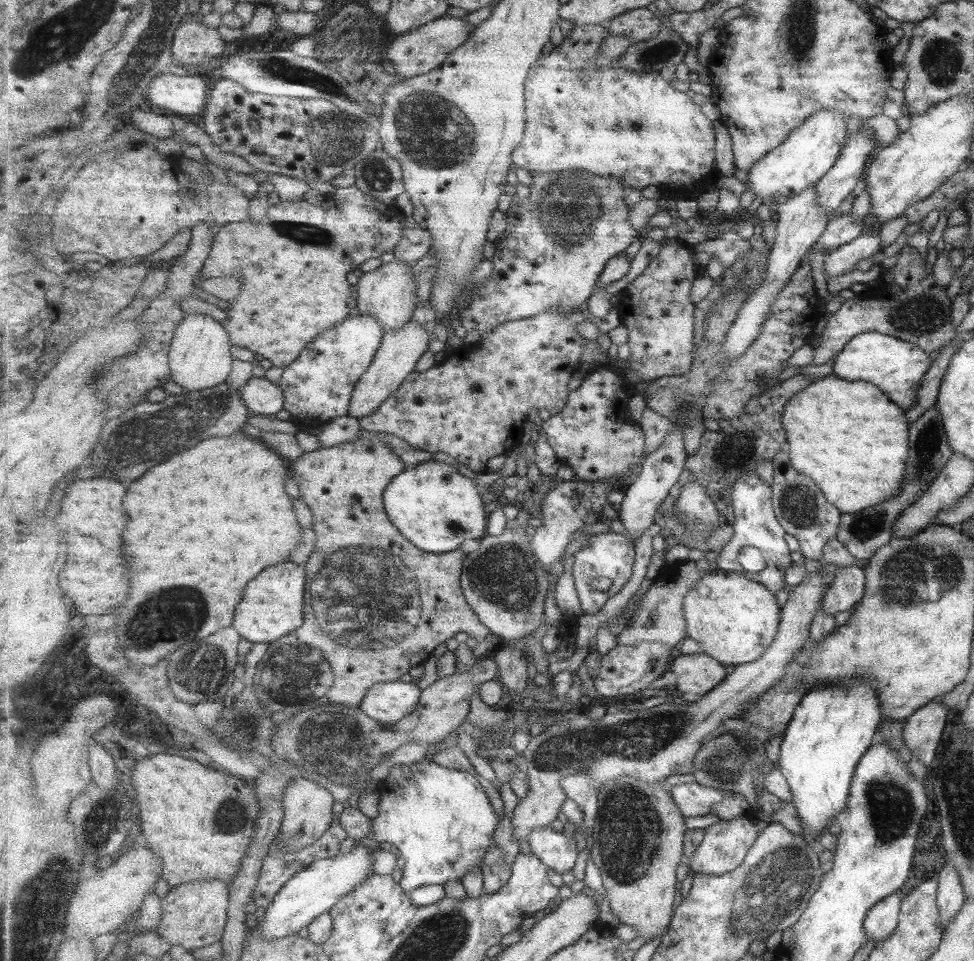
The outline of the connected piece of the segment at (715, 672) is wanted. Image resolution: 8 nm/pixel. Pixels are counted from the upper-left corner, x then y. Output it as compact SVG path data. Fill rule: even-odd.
M707 654L679 655L672 670L677 674L677 690L702 696L714 690L728 676L727 666Z

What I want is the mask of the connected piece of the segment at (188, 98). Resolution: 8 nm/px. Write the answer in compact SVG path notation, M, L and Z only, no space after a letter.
M166 73L154 78L148 91L150 103L179 115L201 114L207 107L211 86L200 75Z

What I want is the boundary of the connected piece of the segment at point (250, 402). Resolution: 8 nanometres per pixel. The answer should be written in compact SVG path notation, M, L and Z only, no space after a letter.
M252 376L240 390L252 414L277 414L285 408L284 390L271 380Z

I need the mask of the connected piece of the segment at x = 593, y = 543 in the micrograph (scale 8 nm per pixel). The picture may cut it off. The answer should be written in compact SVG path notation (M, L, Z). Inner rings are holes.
M606 532L604 534L593 535L592 538L574 555L573 574L576 579L576 588L580 596L582 614L597 614L605 602L615 596L617 592L623 590L623 586L629 582L629 578L633 576L633 568L635 568L635 560L637 560L637 550L631 540L627 540L626 536L617 534L617 532ZM605 577L612 581L612 585L608 590L595 590L591 584L594 578Z

